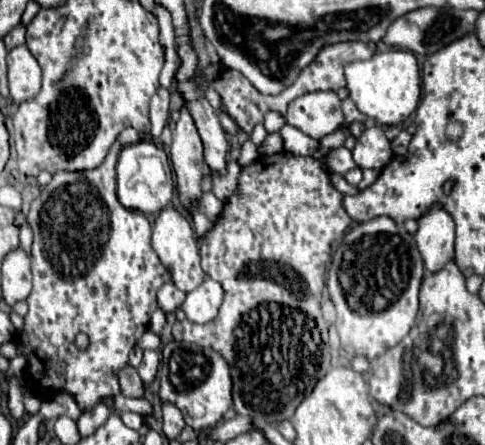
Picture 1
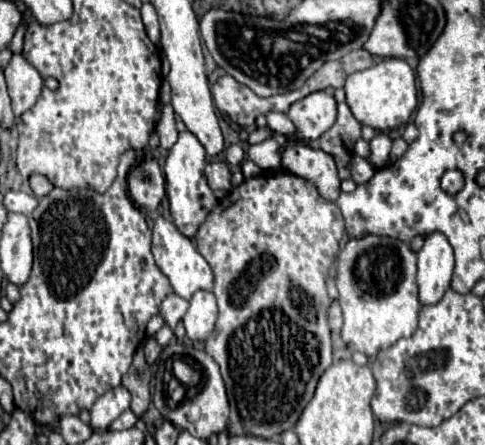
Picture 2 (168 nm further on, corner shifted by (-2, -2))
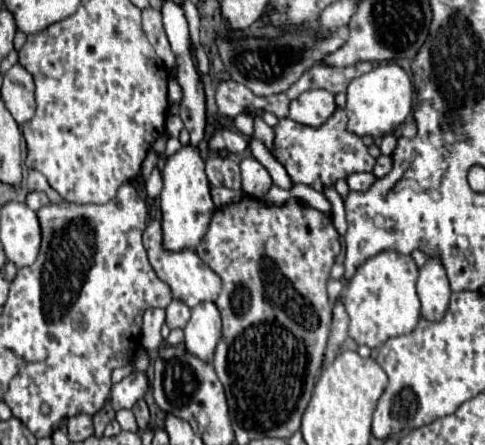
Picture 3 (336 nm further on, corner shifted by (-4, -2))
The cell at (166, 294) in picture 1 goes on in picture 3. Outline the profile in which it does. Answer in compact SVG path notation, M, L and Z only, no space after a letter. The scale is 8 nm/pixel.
M173 300L167 306L167 326L169 328L185 328L187 322L189 322L189 308L185 304L181 304L179 300Z

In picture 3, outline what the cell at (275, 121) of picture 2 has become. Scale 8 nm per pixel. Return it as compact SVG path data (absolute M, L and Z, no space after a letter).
M337 108L333 116L319 128L303 126L291 118L281 118L273 130L275 140L271 154L285 166L293 184L307 184L313 190L323 192L325 188L335 186L337 180L347 178L353 172L373 172L375 158L371 158L367 146L359 136L347 132L347 116L341 108Z

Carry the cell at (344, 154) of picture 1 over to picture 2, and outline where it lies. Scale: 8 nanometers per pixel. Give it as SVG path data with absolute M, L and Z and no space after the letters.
M357 154L351 156L349 170L351 170L351 176L353 176L353 180L355 180L357 184L365 184L365 182L375 174L375 170L371 168L371 164L369 164L365 158L357 156Z

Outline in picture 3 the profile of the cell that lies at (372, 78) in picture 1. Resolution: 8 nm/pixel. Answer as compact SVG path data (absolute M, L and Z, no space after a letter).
M379 64L371 72L351 80L347 88L347 130L357 136L371 136L379 142L385 134L391 134L399 124L405 122L413 108L413 83L405 70L397 64Z

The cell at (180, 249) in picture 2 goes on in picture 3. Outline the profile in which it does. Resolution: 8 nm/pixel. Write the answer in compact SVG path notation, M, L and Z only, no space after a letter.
M151 222L143 232L143 246L149 256L149 264L153 266L155 274L171 288L171 294L175 300L181 300L189 308L201 304L201 302L215 302L221 290L221 278L201 262L201 258L193 250L181 250L181 252L167 252L161 248L161 226L159 222Z

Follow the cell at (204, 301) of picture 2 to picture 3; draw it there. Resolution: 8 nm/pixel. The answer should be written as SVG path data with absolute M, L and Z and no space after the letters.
M213 302L199 304L191 310L191 320L185 326L185 348L203 362L213 362L215 346L221 338L221 316Z

